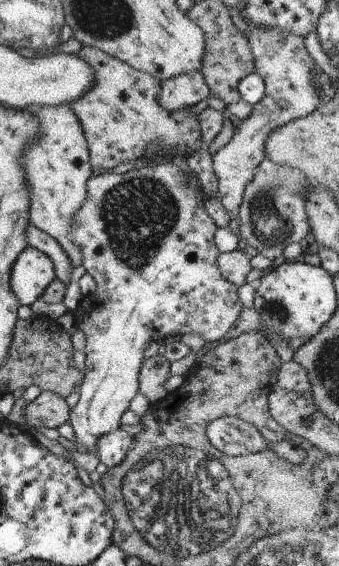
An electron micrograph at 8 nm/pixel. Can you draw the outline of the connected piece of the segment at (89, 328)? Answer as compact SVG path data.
M157 161L153 163L144 163L137 168L120 174L97 174L86 180L86 198L82 202L81 208L76 210L74 218L72 218L72 230L70 230L70 242L79 246L80 256L82 256L82 266L86 273L90 274L96 282L94 294L92 294L92 304L94 304L94 314L98 316L96 320L100 322L86 322L77 326L78 329L84 332L85 345L83 348L84 372L80 388L78 388L79 398L74 408L69 410L69 424L73 430L75 443L82 444L87 452L94 452L94 444L96 440L107 432L118 429L120 416L128 410L130 400L138 394L138 380L140 365L142 364L142 352L146 348L148 342L161 341L169 336L181 336L182 334L198 334L204 342L214 342L224 337L224 334L230 330L239 314L242 312L242 304L238 300L237 287L224 280L217 267L217 256L219 255L218 249L214 246L214 232L216 226L210 219L203 207L205 196L199 195L196 192L197 188L190 186L191 181L195 180L193 174L188 175L182 172L174 162Z

